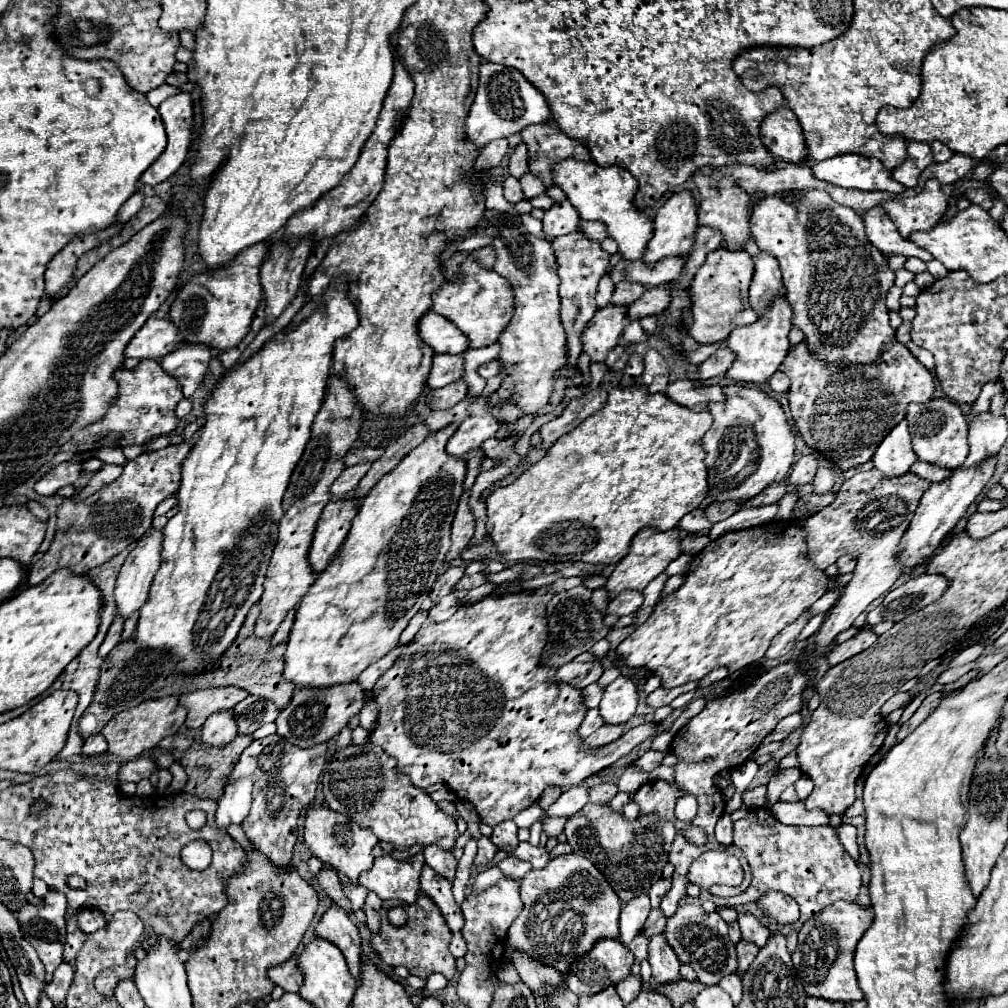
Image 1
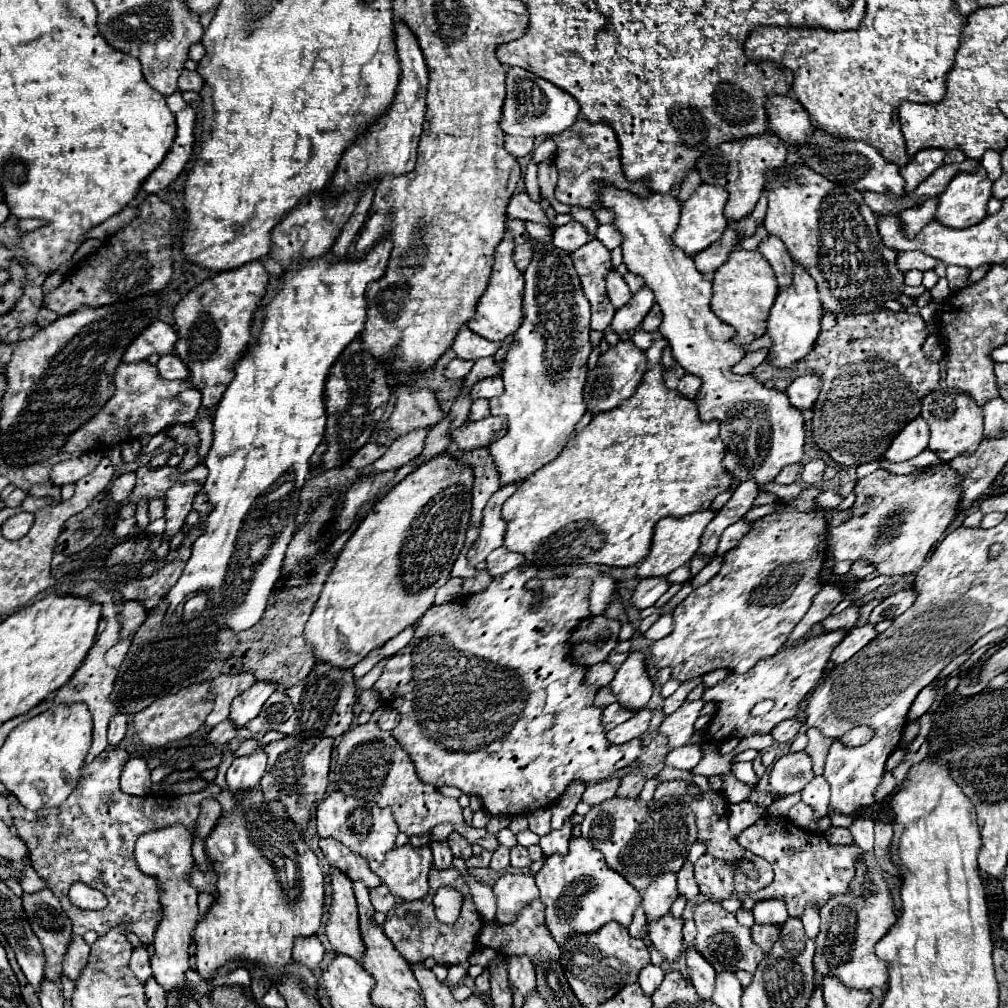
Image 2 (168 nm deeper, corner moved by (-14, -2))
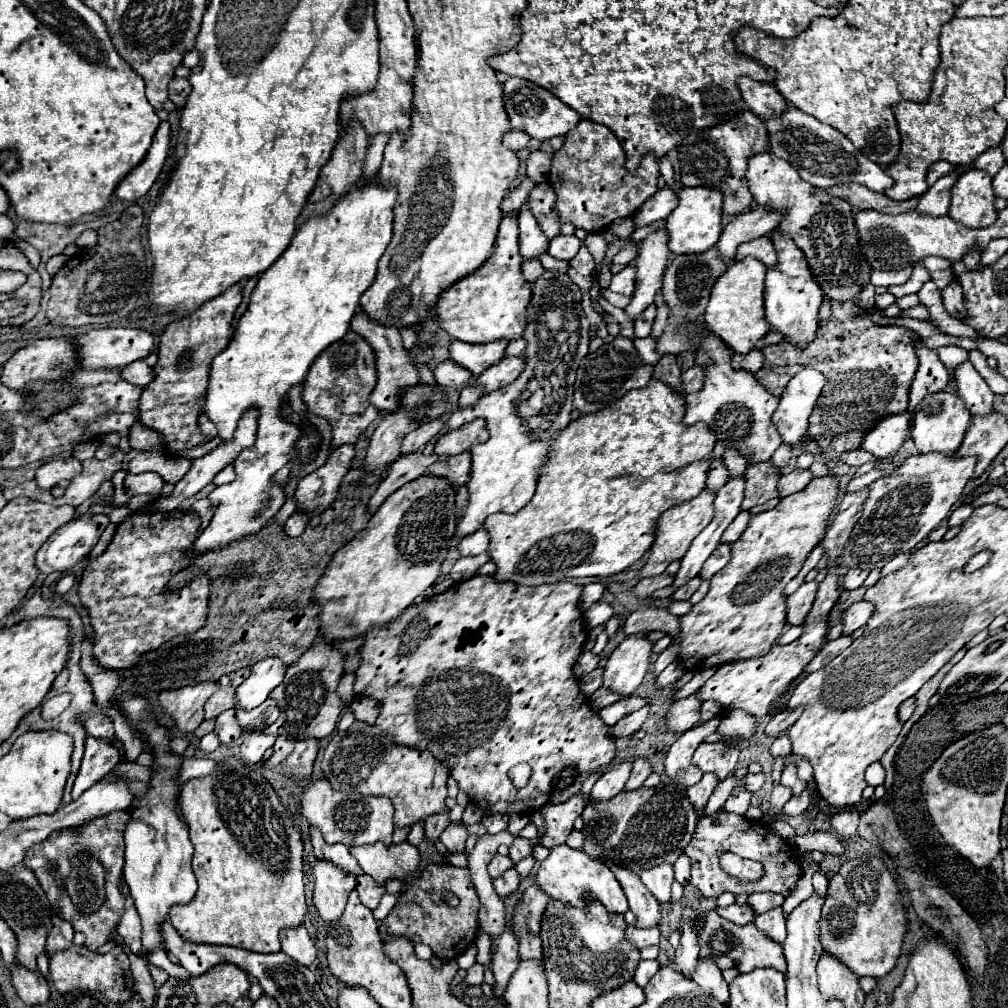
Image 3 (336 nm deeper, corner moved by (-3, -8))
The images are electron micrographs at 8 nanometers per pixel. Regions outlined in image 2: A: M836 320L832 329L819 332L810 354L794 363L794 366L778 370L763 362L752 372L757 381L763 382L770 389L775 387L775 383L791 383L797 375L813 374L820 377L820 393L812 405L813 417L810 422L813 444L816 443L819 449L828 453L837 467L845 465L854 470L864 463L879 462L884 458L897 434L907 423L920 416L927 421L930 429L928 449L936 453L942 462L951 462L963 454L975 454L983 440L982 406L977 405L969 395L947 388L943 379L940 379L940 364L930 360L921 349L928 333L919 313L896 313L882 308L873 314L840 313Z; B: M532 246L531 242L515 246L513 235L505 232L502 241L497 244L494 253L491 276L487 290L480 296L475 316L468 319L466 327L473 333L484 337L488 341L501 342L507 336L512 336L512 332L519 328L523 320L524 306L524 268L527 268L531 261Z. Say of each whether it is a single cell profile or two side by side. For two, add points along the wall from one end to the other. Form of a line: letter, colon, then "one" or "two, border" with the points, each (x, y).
A: two, border (940, 379), (934, 390), (921, 402), (919, 408), (920, 415)
B: two, border (515, 246), (511, 253), (512, 261), (522, 272)

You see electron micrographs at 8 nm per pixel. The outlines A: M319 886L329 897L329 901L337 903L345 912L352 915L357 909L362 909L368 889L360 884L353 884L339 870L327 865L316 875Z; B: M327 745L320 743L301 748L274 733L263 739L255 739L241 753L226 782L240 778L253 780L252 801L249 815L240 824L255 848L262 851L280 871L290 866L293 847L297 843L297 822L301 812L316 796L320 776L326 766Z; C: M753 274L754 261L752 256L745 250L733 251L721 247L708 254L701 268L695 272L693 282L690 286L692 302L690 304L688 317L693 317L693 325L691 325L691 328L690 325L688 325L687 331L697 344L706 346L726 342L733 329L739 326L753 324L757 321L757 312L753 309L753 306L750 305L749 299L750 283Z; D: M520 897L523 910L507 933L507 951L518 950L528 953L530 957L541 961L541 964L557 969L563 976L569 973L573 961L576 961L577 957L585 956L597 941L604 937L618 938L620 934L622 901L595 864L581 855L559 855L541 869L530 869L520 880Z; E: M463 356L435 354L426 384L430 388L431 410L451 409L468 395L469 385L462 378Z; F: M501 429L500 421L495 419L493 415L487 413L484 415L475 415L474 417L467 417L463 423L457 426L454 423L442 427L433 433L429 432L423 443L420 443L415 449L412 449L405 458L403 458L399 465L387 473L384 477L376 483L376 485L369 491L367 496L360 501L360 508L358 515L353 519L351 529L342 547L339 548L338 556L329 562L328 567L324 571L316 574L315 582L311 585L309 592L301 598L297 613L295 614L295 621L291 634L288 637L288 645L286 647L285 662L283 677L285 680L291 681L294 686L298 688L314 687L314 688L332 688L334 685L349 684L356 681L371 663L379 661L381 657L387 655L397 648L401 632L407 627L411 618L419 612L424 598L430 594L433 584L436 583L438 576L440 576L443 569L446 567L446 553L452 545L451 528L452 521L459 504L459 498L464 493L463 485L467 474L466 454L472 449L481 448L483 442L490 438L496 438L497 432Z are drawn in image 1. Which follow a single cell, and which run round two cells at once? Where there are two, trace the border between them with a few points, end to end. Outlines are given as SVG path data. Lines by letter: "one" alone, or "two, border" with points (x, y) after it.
A: two, border (336, 870), (335, 872), (341, 883), (342, 890), (352, 911)
B: one
C: one
D: one
E: two, border (462, 378), (446, 384), (430, 390)
F: two, border (457, 426), (448, 438), (445, 451), (453, 456), (464, 457)

